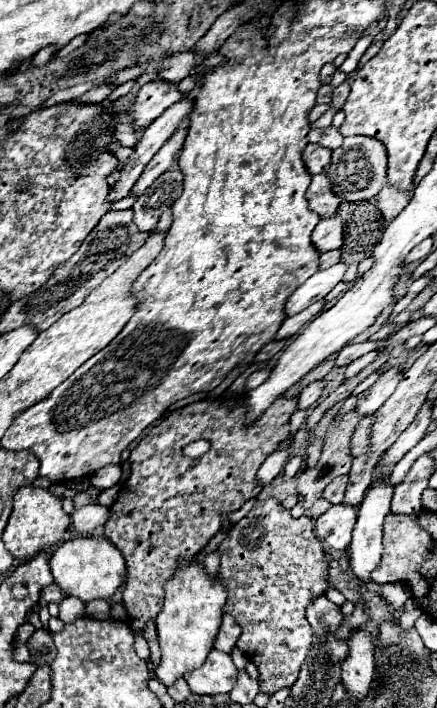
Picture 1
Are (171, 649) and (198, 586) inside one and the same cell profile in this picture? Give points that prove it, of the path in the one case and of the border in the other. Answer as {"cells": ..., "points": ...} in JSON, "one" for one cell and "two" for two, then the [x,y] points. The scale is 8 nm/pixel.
{"cells":"one","points":[[183,617]]}

